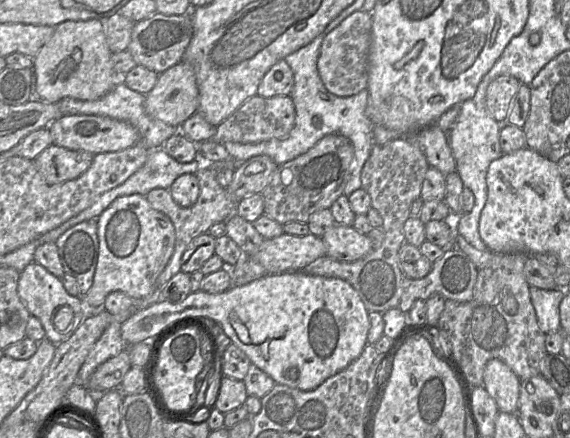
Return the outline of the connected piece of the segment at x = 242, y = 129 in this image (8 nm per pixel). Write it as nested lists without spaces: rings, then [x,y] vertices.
[[[255,95],[245,101],[232,115],[216,127],[216,133],[211,140],[221,144],[225,142],[248,144],[282,139],[292,131],[295,117],[295,106],[289,95],[270,98]]]

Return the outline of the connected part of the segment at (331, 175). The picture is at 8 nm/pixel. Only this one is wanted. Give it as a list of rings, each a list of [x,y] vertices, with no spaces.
[[[338,134],[325,136],[304,154],[278,166],[261,193],[264,215],[281,225],[289,222],[307,224],[311,214],[330,209],[335,200],[343,195],[352,172],[353,160],[353,145],[348,138]]]

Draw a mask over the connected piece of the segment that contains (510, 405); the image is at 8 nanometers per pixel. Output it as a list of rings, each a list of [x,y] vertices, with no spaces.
[[[499,359],[487,362],[483,386],[495,400],[499,411],[517,413],[521,380],[504,362]]]

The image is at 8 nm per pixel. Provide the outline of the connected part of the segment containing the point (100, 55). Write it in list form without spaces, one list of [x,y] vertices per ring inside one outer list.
[[[98,19],[67,20],[54,28],[49,40],[33,59],[32,98],[58,103],[64,98],[94,101],[113,89],[120,78],[112,65],[104,25]]]

